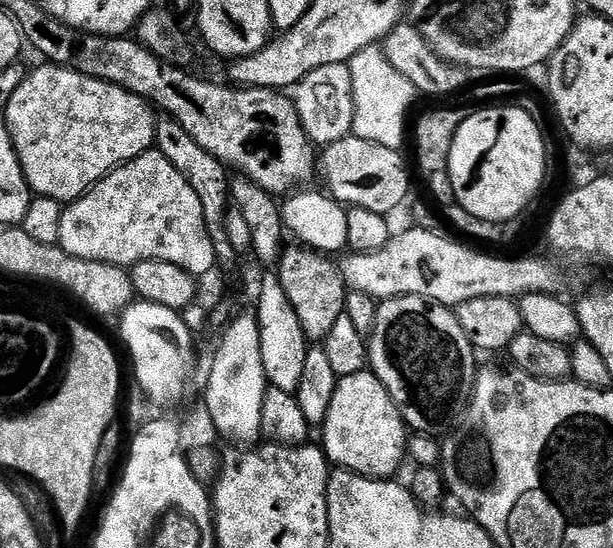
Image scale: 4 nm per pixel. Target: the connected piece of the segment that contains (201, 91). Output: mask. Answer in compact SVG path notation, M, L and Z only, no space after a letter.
M71 27L65 33L67 65L74 65L79 69L93 69L93 74L98 79L119 83L146 97L152 104L160 103L167 110L166 114L175 118L198 145L208 150L228 168L236 167L236 172L247 176L270 193L278 193L277 191L287 193L300 185L310 184L307 182L314 177L315 173L317 174L317 147L306 135L290 94L269 87L238 86L227 81L214 83L211 79L190 75L182 66L158 59L149 48L139 42L138 38L127 38L84 33Z

